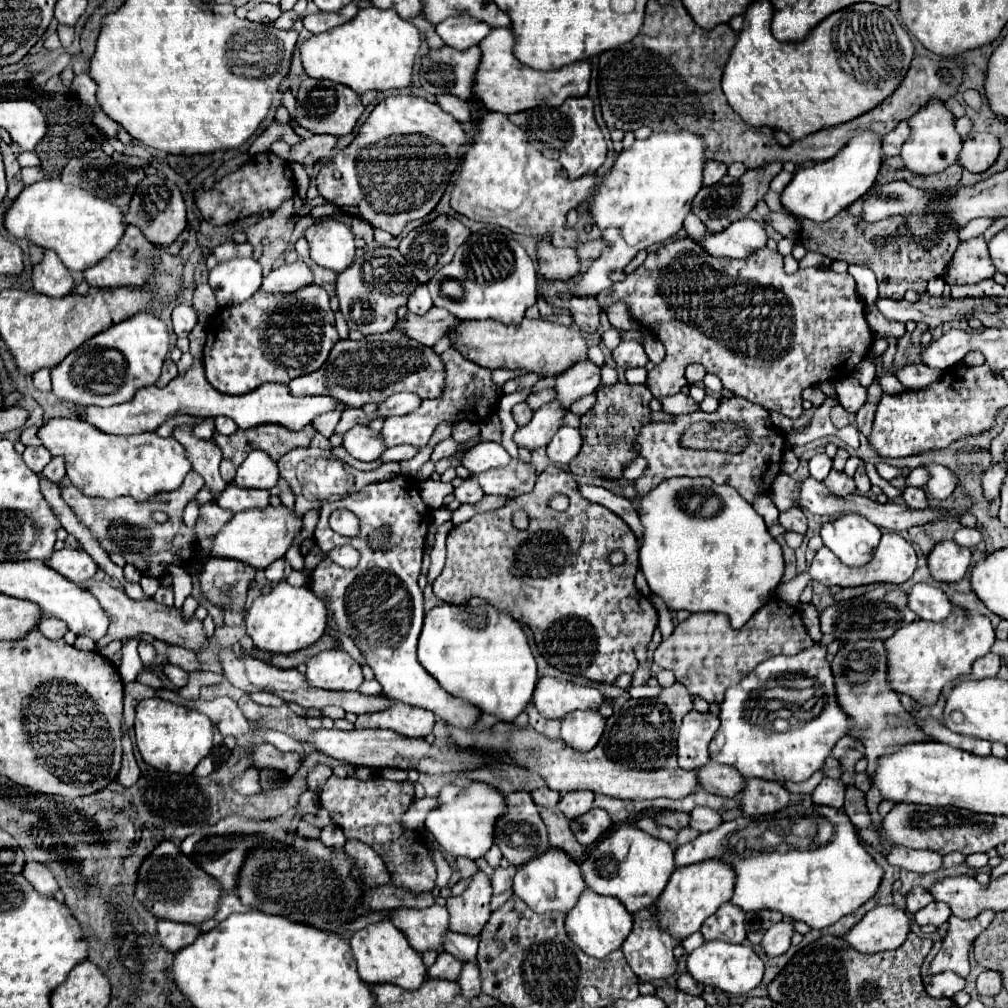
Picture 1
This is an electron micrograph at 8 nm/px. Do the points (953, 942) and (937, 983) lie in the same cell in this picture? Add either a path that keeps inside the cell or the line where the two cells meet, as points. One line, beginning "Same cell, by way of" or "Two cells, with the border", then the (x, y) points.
Two cells, with the border (935, 957), (932, 960), (929, 967), (930, 974), (939, 974), (945, 971), (951, 971), (951, 973), (959, 974), (960, 976), (963, 976), (966, 979)

